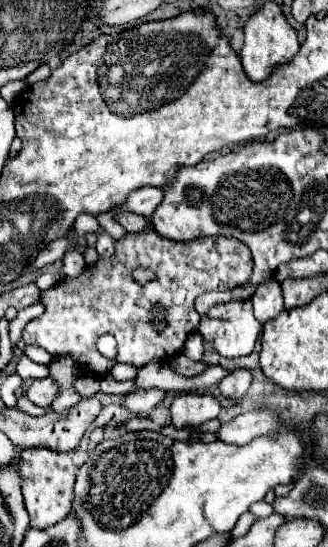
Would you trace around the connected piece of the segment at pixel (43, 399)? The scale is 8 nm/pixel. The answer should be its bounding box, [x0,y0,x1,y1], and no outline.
[26,377,58,409]

